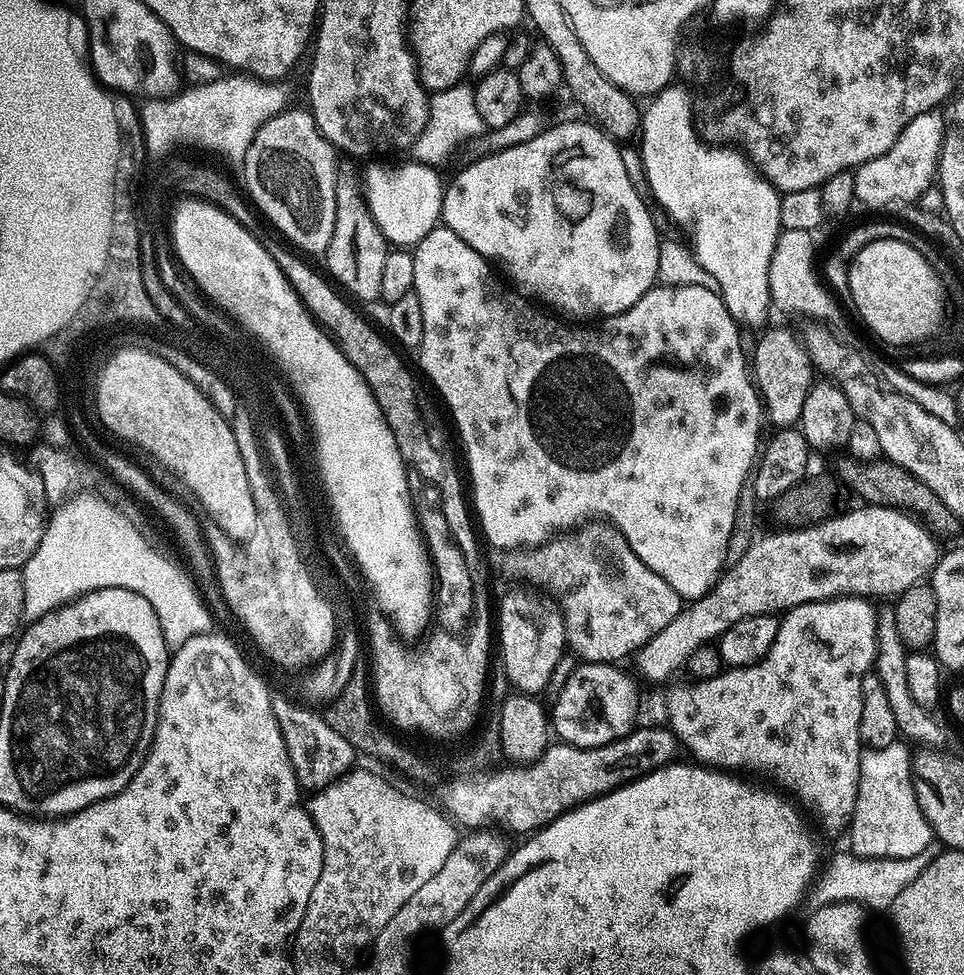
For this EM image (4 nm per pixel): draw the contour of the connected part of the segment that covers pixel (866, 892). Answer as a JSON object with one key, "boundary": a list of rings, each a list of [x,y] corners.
{"boundary":[[[845,850],[840,852],[828,865],[823,865],[822,873],[819,875],[818,881],[811,889],[810,900],[813,900],[813,905],[819,906],[822,904],[843,904],[851,902],[853,904],[863,904],[865,909],[873,910],[872,908],[891,909],[892,903],[902,893],[902,890],[909,886],[910,882],[914,882],[918,878],[920,871],[927,866],[930,856],[928,852],[923,852],[917,856],[911,856],[905,860],[865,860],[851,851]]]}

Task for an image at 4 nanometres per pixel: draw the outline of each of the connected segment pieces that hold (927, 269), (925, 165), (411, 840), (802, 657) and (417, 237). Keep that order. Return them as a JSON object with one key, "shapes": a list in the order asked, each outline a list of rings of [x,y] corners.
{"shapes":[[[[875,240],[862,250],[858,250],[846,268],[846,292],[852,295],[852,304],[858,315],[864,319],[864,324],[885,345],[910,344],[920,338],[933,335],[944,316],[944,300],[946,304],[946,289],[940,282],[940,275],[906,242],[897,240]]],[[[939,111],[923,112],[904,125],[902,134],[878,158],[861,164],[854,172],[856,200],[868,208],[895,206],[901,202],[916,202],[927,188],[933,187],[938,176],[940,151],[944,141],[944,117]]],[[[349,771],[307,797],[308,813],[324,843],[322,874],[318,878],[318,886],[314,886],[308,909],[312,912],[316,912],[316,908],[320,908],[320,912],[336,912],[336,916],[344,916],[348,924],[360,924],[360,920],[356,920],[356,912],[360,912],[364,904],[376,904],[376,916],[380,916],[380,920],[372,916],[368,924],[372,924],[372,928],[376,928],[376,924],[385,927],[384,920],[390,923],[394,914],[398,914],[398,910],[402,910],[402,906],[406,906],[406,902],[410,902],[410,898],[430,878],[434,878],[438,870],[442,870],[442,862],[450,858],[456,845],[458,828],[439,807],[431,808],[426,801],[399,792],[372,772],[356,771]]],[[[837,596],[830,600],[819,600],[802,606],[794,606],[783,613],[780,629],[776,641],[770,650],[757,664],[749,668],[728,668],[721,671],[719,676],[709,680],[693,683],[690,688],[676,688],[667,693],[668,721],[667,727],[681,745],[688,747],[689,757],[695,758],[701,765],[719,768],[721,770],[740,770],[736,768],[750,768],[754,772],[765,772],[773,776],[784,787],[790,788],[803,802],[805,809],[812,808],[812,812],[828,828],[840,828],[849,823],[854,810],[854,802],[858,794],[858,778],[860,777],[860,758],[862,745],[858,722],[862,722],[862,678],[873,671],[878,643],[876,628],[878,621],[877,609],[872,609],[873,601],[863,596]]],[[[372,162],[368,169],[362,175],[362,193],[364,195],[364,202],[368,206],[369,214],[372,216],[374,222],[378,226],[378,230],[382,230],[385,240],[392,246],[415,246],[422,238],[426,238],[426,234],[430,234],[430,230],[437,227],[441,223],[442,217],[440,211],[442,210],[442,202],[444,201],[444,190],[446,187],[445,181],[440,181],[440,172],[435,167],[421,164],[417,162],[409,162],[410,164],[380,164],[384,162]]]]}

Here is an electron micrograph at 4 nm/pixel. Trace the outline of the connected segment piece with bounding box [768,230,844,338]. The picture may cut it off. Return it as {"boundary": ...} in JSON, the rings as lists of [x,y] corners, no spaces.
{"boundary":[[[782,230],[776,240],[774,254],[768,267],[769,303],[776,309],[796,316],[809,316],[812,322],[823,322],[833,336],[843,337],[844,316],[837,302],[830,296],[831,291],[820,281],[814,268],[814,236],[804,230]]]}

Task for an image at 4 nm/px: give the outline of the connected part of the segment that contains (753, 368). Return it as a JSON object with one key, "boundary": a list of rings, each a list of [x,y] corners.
{"boundary":[[[772,328],[769,332],[760,332],[757,349],[750,359],[750,372],[760,394],[767,423],[769,420],[776,424],[772,426],[777,429],[799,425],[802,405],[814,383],[812,360],[808,356],[808,349],[804,347],[803,339],[799,335],[796,337],[788,328]]]}

